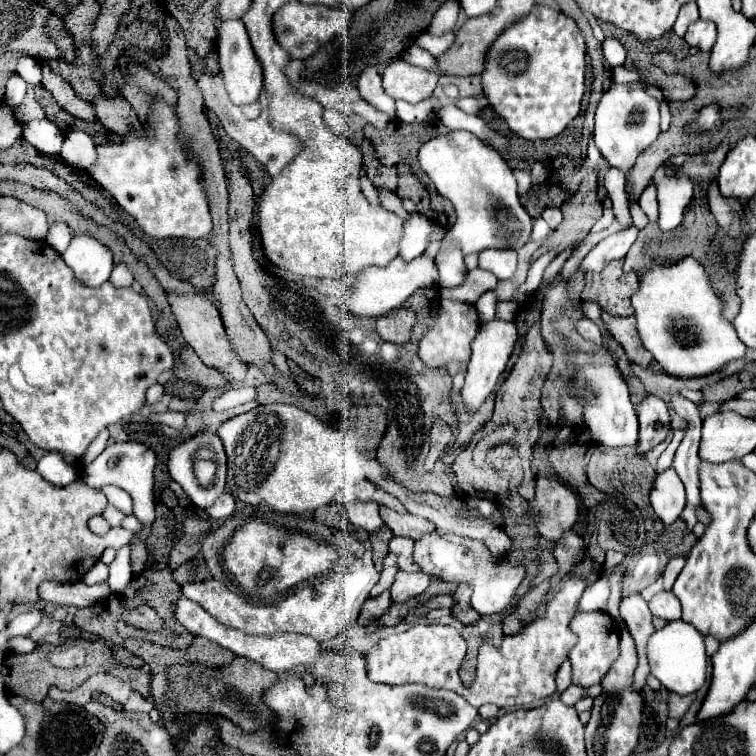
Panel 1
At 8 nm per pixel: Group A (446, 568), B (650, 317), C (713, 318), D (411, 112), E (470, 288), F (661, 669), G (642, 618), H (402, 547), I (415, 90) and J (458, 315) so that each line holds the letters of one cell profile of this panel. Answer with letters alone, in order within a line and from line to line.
A
B C
D
E
F
G
H
I
J

